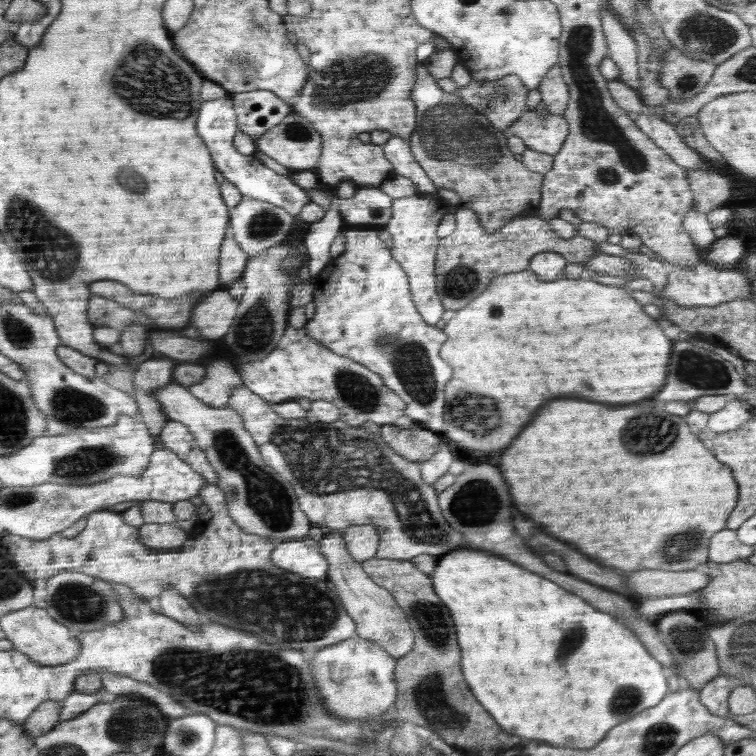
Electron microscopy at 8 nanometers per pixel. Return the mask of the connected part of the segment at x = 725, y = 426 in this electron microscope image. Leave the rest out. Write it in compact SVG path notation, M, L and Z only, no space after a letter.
M733 398L728 401L722 410L710 414L706 430L713 434L720 434L730 430L736 430L739 426L749 421L754 415L755 409L748 402Z

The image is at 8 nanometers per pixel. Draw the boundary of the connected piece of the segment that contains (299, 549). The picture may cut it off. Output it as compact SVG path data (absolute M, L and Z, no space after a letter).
M300 539L276 542L270 560L276 567L309 579L326 579L329 569L319 548L306 546Z

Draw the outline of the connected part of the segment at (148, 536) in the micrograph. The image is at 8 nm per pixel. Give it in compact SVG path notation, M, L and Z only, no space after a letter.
M146 524L139 526L139 540L144 543L144 547L156 550L156 552L166 552L172 549L179 549L186 543L188 534L179 528L178 524Z

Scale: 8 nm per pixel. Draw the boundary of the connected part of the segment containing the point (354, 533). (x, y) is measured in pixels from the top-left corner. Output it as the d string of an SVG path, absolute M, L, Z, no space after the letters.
M352 525L342 534L344 543L346 543L346 552L358 563L376 556L379 544L376 525Z

